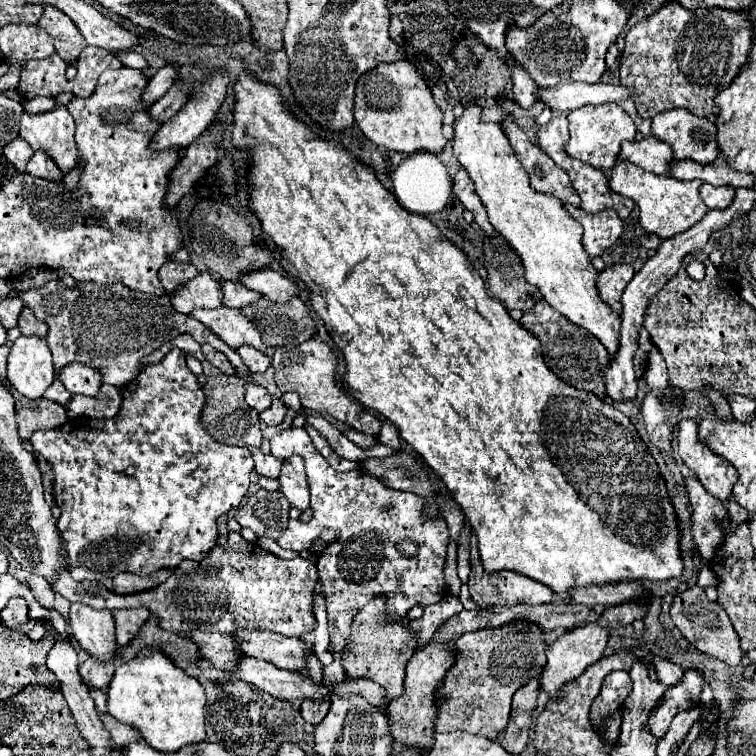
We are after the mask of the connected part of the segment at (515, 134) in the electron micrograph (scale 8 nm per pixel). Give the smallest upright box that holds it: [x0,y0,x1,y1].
[501,116,579,206]

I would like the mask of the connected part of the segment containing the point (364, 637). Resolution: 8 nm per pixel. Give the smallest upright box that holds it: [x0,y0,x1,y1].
[343,596,419,698]

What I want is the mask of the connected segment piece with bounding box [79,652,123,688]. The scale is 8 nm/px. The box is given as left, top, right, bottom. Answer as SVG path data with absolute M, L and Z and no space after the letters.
M115 652L115 656L111 660L107 660L107 664L99 664L99 660L89 658L79 666L79 674L83 678L83 682L91 688L105 688L111 682L111 676L115 672L115 668L121 664L123 660L119 660L119 652Z

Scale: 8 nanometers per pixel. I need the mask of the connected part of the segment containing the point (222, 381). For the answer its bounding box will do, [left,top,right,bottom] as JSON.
[201,374,261,446]

